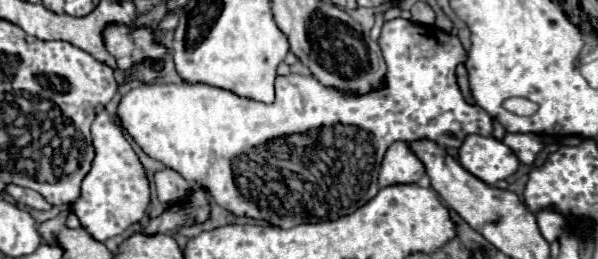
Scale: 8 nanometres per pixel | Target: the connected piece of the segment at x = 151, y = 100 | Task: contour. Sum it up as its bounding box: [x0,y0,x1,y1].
[116,20,492,228]

